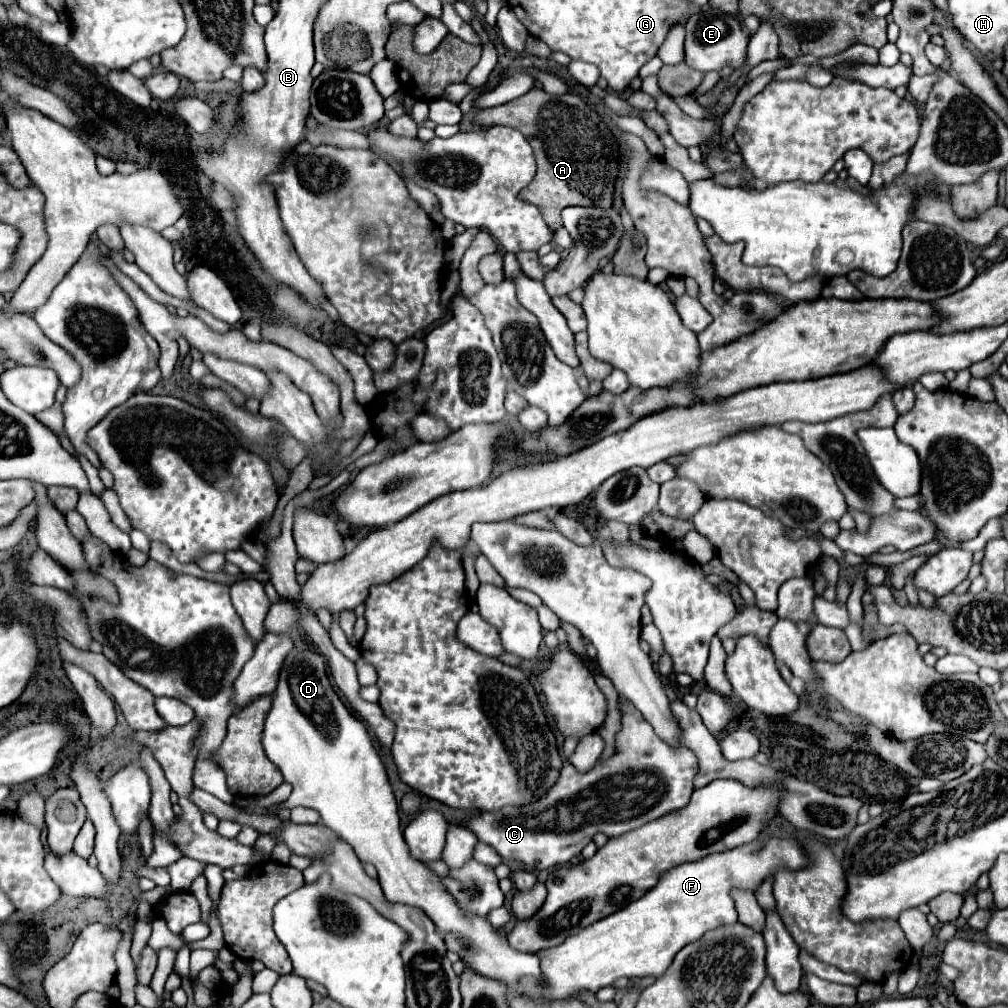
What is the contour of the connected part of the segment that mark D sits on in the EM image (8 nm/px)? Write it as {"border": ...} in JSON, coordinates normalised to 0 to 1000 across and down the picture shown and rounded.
{"border":[[[295,639],[287,653],[281,659],[275,687],[271,688],[271,702],[265,708],[263,724],[261,724],[261,742],[267,750],[267,754],[279,764],[283,776],[291,780],[291,786],[287,794],[283,796],[285,802],[303,800],[311,802],[318,808],[318,813],[326,823],[330,823],[334,829],[338,829],[354,847],[358,855],[368,855],[376,865],[376,877],[382,885],[382,891],[386,895],[396,895],[402,899],[412,899],[420,903],[438,925],[443,942],[453,944],[455,950],[473,966],[495,972],[501,978],[509,980],[517,974],[517,970],[539,970],[535,960],[535,948],[523,946],[511,942],[501,927],[495,927],[495,921],[491,921],[483,911],[465,907],[463,903],[457,903],[451,891],[445,887],[445,883],[439,879],[438,871],[420,855],[412,853],[406,847],[406,841],[400,833],[398,825],[398,813],[394,806],[394,796],[388,784],[388,778],[384,774],[382,760],[370,740],[370,732],[362,720],[360,714],[352,712],[344,700],[338,696],[338,692],[332,688],[324,667],[322,667],[322,655],[318,649],[309,649],[301,639]]]}

